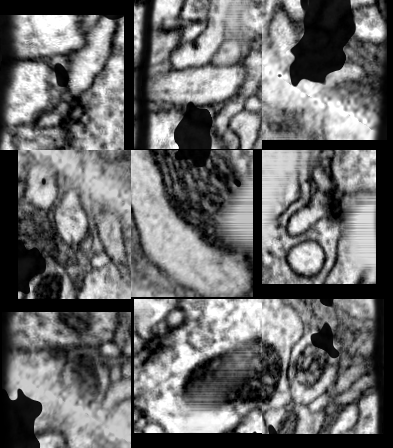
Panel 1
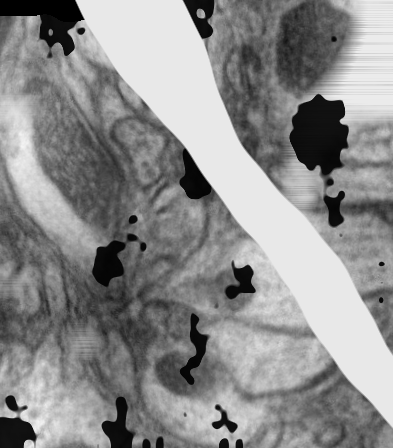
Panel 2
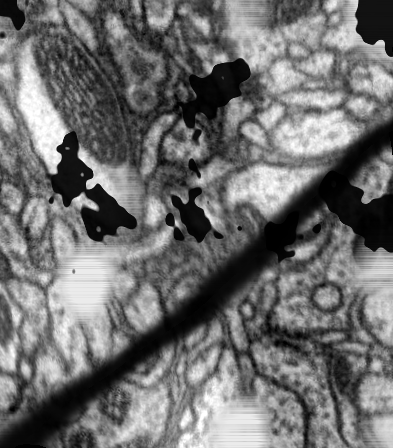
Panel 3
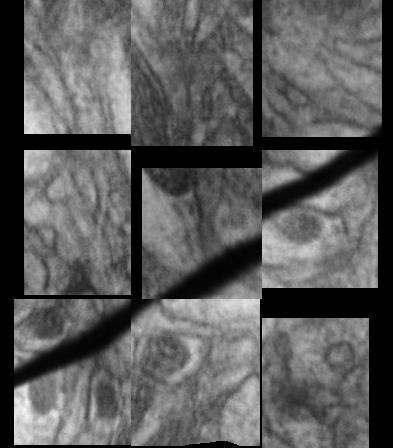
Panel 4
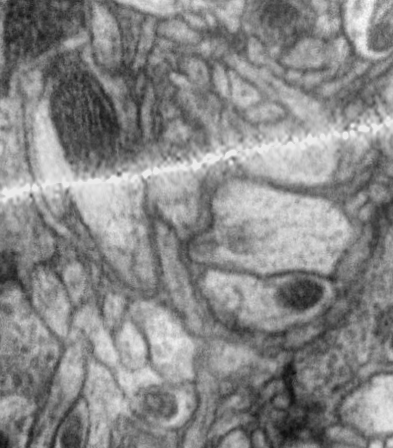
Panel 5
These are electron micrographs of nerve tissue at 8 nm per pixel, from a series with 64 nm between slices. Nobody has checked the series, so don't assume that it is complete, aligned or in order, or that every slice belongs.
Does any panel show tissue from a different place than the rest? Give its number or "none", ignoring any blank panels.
none

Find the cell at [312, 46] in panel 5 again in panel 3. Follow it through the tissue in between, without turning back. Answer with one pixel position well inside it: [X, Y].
[335, 0]

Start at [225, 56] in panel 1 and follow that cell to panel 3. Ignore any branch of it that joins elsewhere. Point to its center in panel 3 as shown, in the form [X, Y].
[359, 105]

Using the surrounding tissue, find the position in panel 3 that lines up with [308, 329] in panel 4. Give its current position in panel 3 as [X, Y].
[291, 272]

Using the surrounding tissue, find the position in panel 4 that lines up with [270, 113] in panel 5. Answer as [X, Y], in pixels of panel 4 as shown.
[320, 83]

